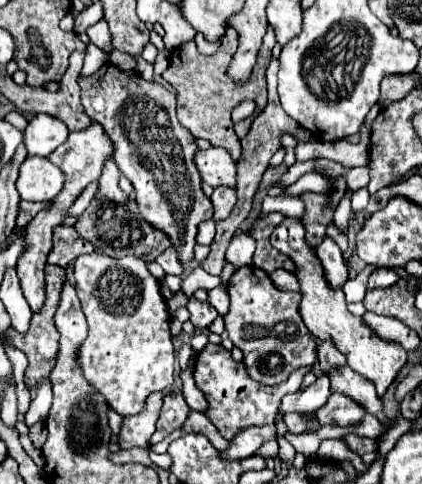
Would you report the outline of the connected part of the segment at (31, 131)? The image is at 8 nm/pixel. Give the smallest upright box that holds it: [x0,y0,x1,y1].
[25,114,69,156]

